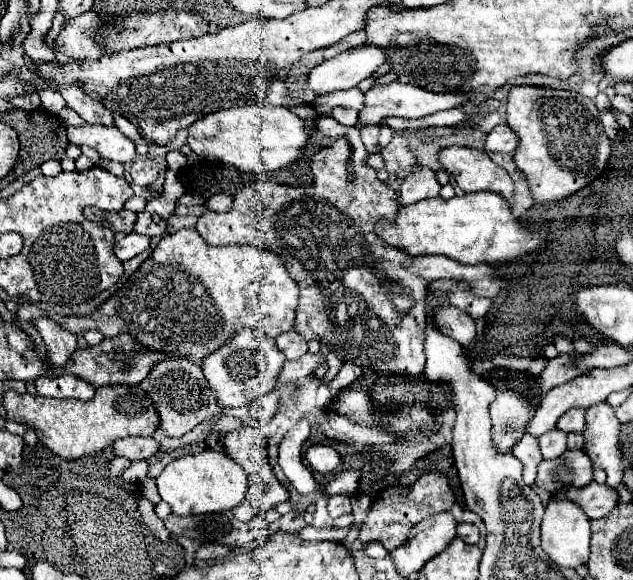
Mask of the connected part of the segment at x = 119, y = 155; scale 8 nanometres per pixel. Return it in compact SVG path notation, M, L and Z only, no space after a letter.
M84 123L80 127L68 127L66 133L68 133L70 143L88 145L110 161L128 163L136 159L134 143L126 135L122 135L116 127Z

